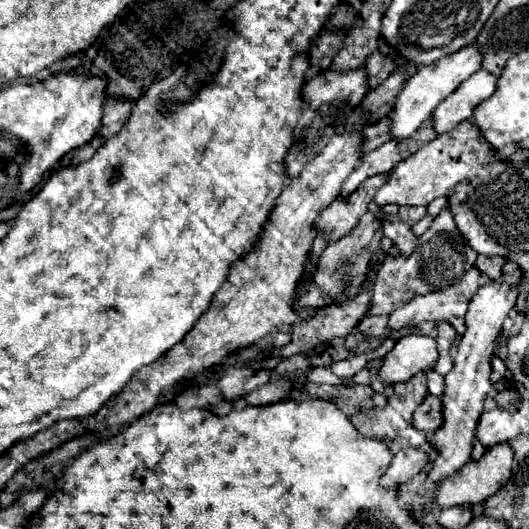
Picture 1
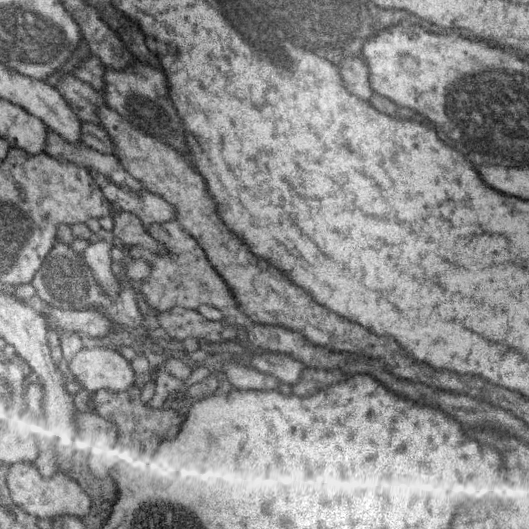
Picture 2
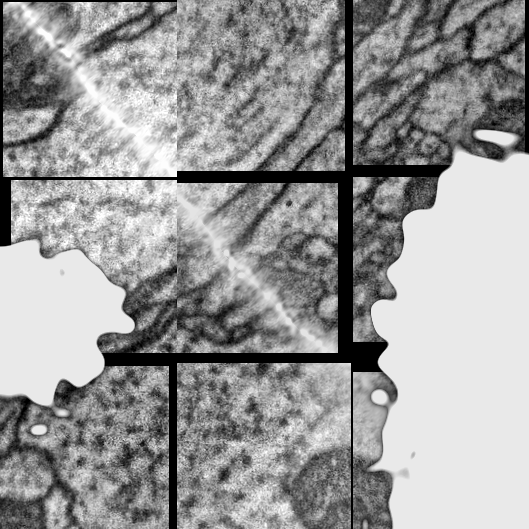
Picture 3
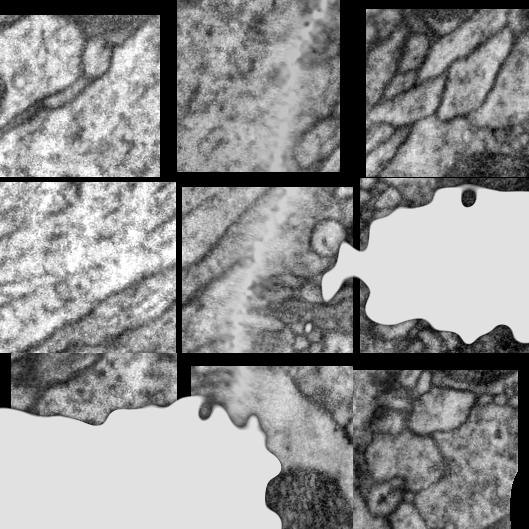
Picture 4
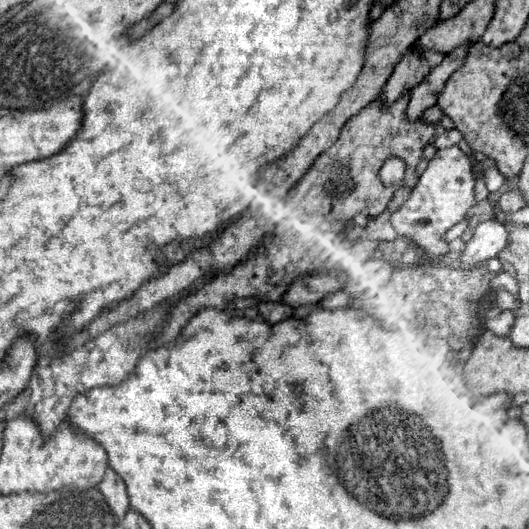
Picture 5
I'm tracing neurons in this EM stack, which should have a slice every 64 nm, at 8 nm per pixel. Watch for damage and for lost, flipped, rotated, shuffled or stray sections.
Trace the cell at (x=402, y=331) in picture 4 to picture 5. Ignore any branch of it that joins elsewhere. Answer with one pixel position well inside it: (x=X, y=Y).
(x=490, y=239)

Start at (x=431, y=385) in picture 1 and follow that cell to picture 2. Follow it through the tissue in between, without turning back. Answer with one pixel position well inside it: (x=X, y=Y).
(x=83, y=401)

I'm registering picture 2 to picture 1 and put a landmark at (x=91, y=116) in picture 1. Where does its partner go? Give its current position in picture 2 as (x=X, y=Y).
(x=389, y=80)

